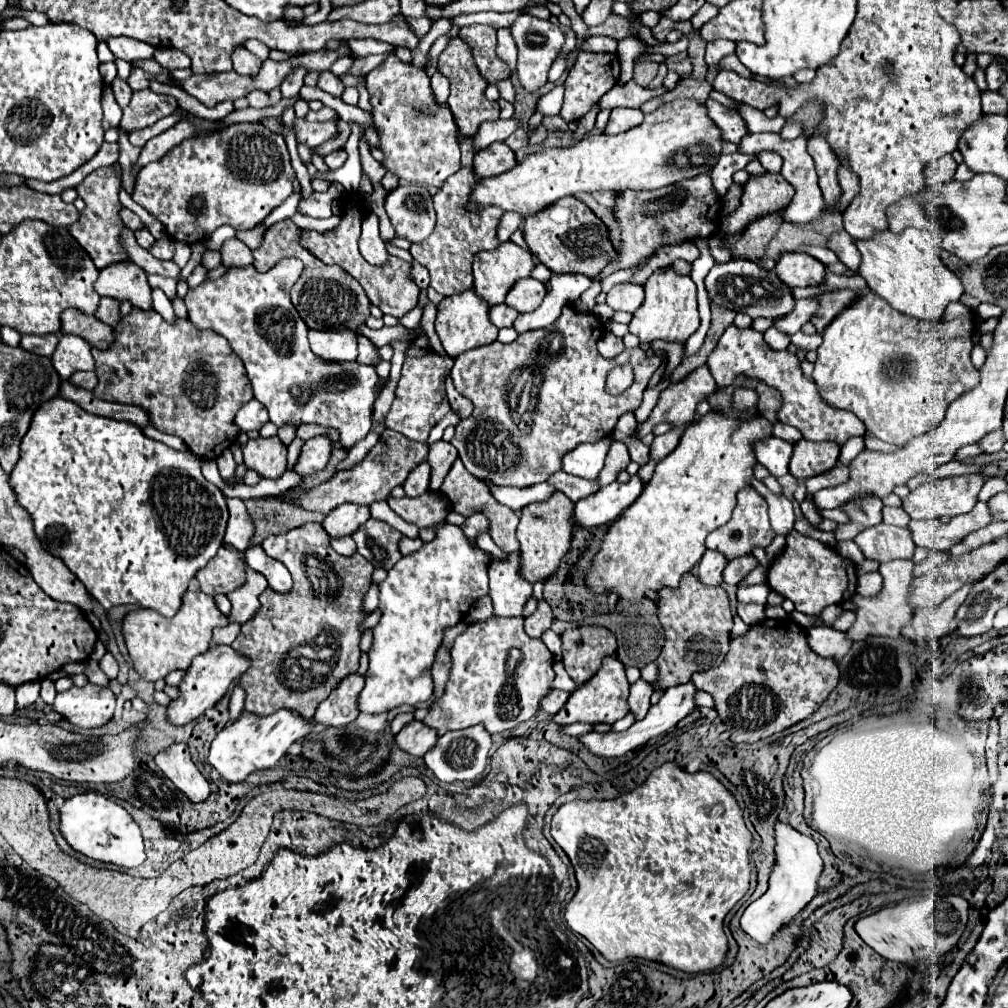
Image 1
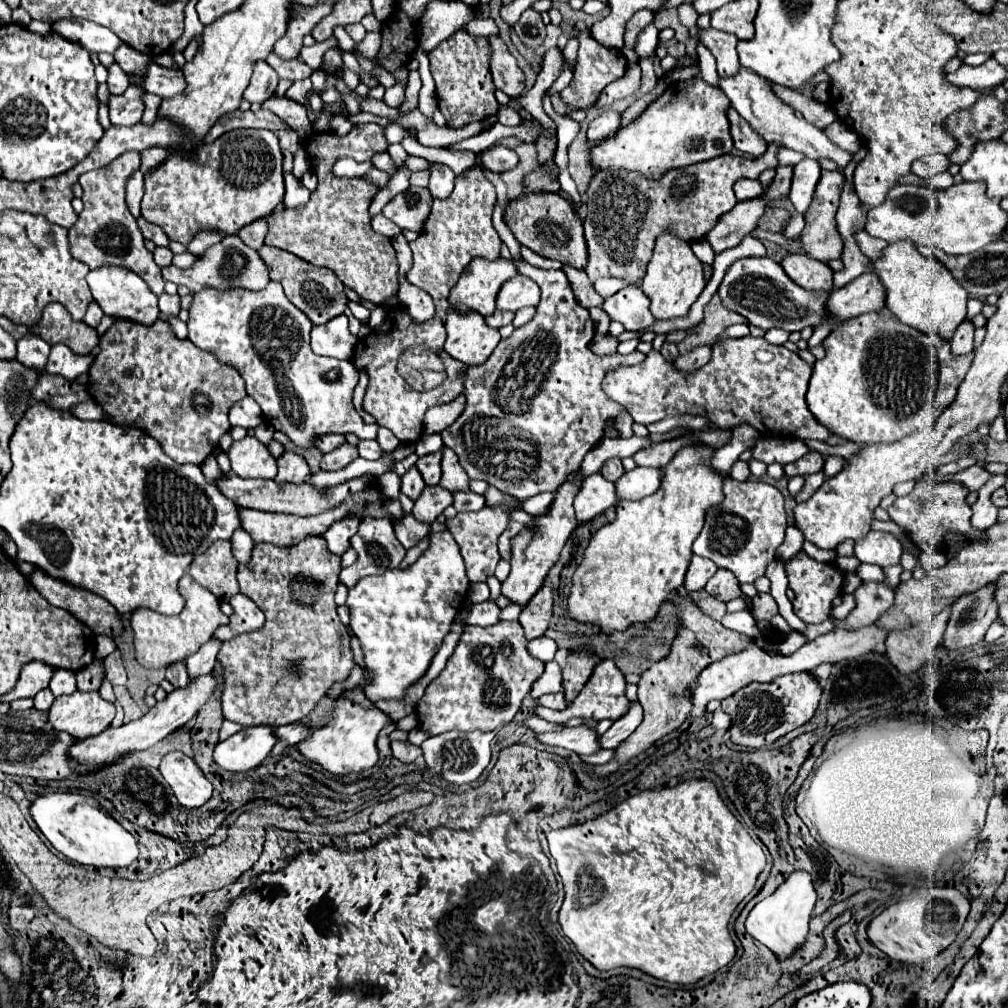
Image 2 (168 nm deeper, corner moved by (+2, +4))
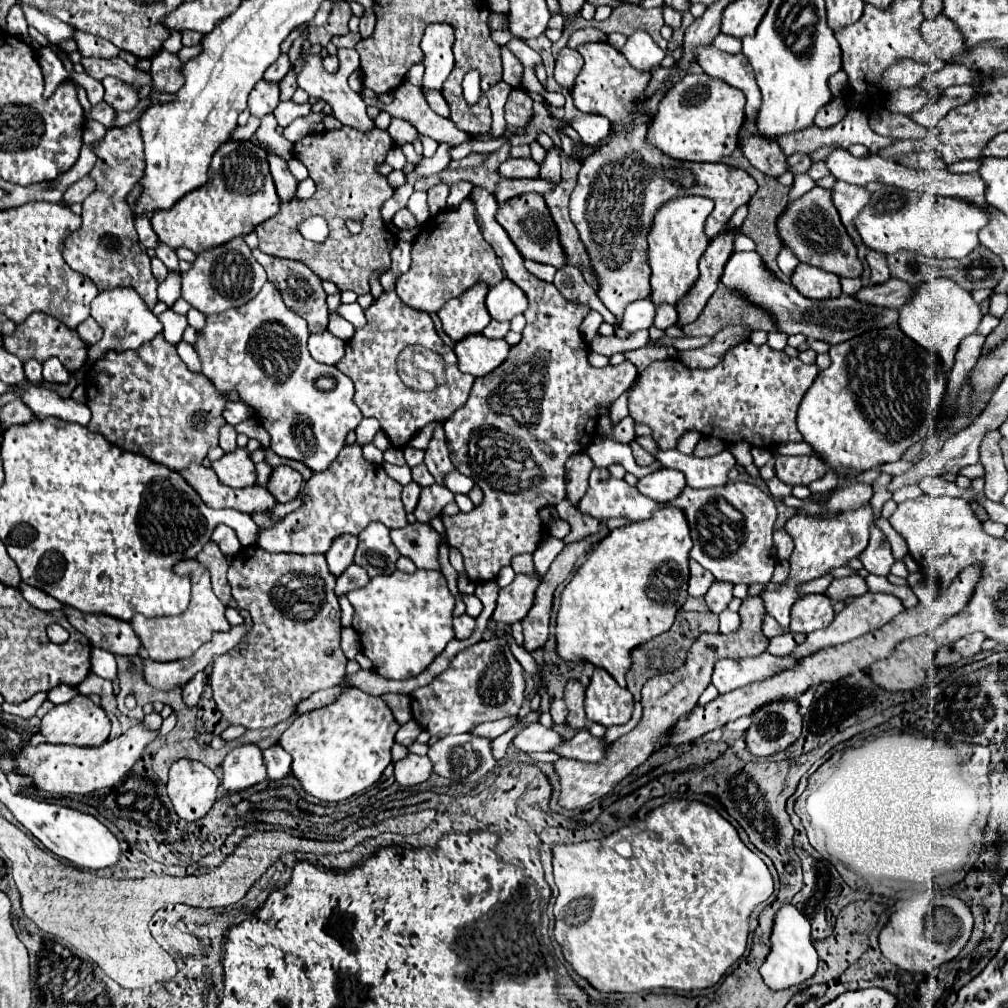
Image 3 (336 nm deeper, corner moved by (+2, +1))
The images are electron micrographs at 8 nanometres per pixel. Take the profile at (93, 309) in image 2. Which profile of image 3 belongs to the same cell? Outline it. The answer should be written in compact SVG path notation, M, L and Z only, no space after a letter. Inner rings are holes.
M89 317L85 323L81 323L77 327L77 333L85 341L85 345L95 345L101 339L101 327L93 321L93 317Z

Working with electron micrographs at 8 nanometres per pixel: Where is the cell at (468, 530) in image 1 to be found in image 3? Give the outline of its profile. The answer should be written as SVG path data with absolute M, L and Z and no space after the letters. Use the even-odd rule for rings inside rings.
M473 187L469 193L477 209L477 225L485 241L495 249L497 257L503 263L505 275L527 295L529 309L525 311L527 327L523 331L523 339L519 345L511 347L509 357L503 365L499 365L493 373L475 379L471 395L465 407L457 409L453 417L443 425L447 435L447 445L451 453L451 461L457 471L471 477L475 485L483 491L483 503L473 507L469 513L457 513L453 517L441 515L441 521L447 531L447 541L463 555L463 565L471 581L493 581L501 567L511 565L511 559L519 553L533 553L547 533L539 511L551 505L557 505L565 499L565 461L585 447L597 437L597 421L599 421L599 405L615 401L623 391L629 389L633 379L637 377L635 365L623 361L617 367L595 369L589 365L587 355L589 347L579 333L579 325L585 315L591 311L587 303L567 301L553 283L545 283L533 277L523 267L523 257L509 241L505 229L497 223L497 201L485 187Z

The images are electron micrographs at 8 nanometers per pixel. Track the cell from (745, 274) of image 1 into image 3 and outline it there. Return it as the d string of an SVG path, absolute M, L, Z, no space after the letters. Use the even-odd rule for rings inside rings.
M753 251L733 253L729 257L725 269L723 269L721 283L727 285L729 289L741 291L755 305L765 307L775 317L779 331L783 331L787 335L801 333L809 341L819 339L819 341L827 341L829 345L837 345L837 343L849 341L849 339L853 339L865 331L885 329L889 325L897 325L897 319L899 319L897 309L881 309L875 305L865 305L863 301L857 301L855 297L847 297L847 295L841 295L837 299L825 299L825 301L807 299L797 289L793 289L791 285L785 285L783 281L779 281L763 265L761 257Z

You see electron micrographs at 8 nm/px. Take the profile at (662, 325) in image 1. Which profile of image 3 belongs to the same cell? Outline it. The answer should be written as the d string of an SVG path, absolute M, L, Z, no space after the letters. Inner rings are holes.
M679 197L679 199L667 201L655 213L651 231L647 235L649 265L653 269L651 301L655 305L659 305L659 303L677 305L677 301L697 281L697 277L699 277L697 263L711 241L711 237L707 237L707 233L705 233L705 219L709 217L711 211L713 211L713 201L707 197Z

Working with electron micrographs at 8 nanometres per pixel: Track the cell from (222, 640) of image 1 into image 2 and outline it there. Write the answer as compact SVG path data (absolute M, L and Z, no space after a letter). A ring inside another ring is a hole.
M211 638L205 646L201 646L201 650L193 656L187 658L187 670L189 670L189 678L207 674L213 670L215 660L217 660L217 652L221 648L221 640L219 638Z

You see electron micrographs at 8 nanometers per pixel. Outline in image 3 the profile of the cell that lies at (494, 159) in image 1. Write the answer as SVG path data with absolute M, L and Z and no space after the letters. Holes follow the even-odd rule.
M507 159L499 167L501 177L539 177L539 165L533 159Z

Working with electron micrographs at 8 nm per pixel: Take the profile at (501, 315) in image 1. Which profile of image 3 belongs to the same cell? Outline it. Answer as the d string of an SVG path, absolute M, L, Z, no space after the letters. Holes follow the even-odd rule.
M491 321L491 323L485 327L485 331L483 331L483 335L485 335L487 339L505 339L507 333L509 333L509 323L507 323L507 321L503 321L503 323Z

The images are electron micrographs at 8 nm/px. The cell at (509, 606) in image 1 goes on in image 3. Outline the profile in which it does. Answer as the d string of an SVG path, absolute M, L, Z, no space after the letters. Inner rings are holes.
M459 617L457 621L453 619L453 631L455 631L455 639L469 639L471 633L475 629L475 619L473 617Z

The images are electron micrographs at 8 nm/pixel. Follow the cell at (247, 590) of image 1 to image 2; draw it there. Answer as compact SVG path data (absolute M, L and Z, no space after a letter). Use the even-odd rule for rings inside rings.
M235 594L229 604L233 606L233 614L229 624L221 626L215 636L219 640L231 640L243 632L253 632L257 628L261 628L265 624L265 616L261 612L261 608L245 594Z

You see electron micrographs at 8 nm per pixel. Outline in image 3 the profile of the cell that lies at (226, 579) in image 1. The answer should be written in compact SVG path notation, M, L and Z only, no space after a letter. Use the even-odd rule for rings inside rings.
M207 543L201 549L201 553L197 555L197 561L201 561L209 569L215 595L227 605L229 599L231 599L231 587L229 587L229 581L227 581L229 565L225 563L225 557L223 557L221 549L217 549L215 543Z

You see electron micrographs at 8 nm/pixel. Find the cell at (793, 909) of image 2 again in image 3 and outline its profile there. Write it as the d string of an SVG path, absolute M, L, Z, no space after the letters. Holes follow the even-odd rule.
M791 903L783 905L775 917L775 927L771 935L771 953L767 955L765 963L759 969L763 983L771 991L781 991L781 989L787 989L811 979L817 971L817 965L819 965L819 957L811 943L811 925L807 917L801 915Z

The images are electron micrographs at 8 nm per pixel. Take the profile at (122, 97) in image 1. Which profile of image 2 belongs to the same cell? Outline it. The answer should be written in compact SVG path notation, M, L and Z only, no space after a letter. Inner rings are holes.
M119 64L109 66L109 78L107 78L107 86L111 94L123 94L129 86L129 76L121 70Z

